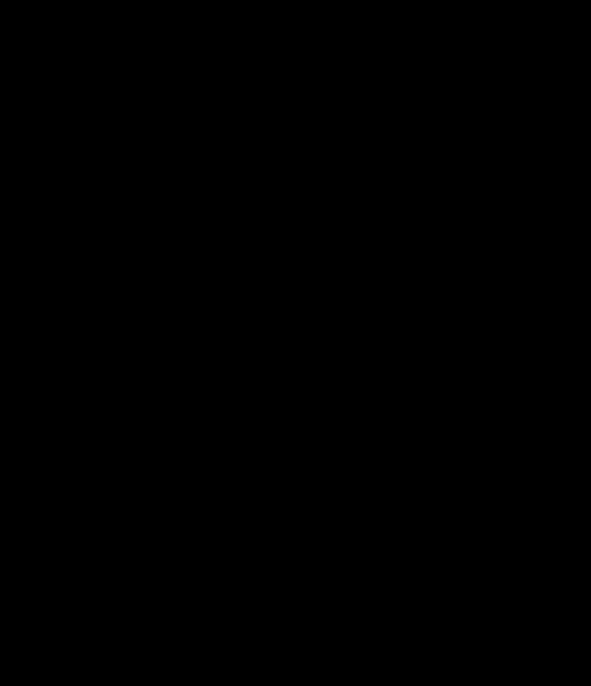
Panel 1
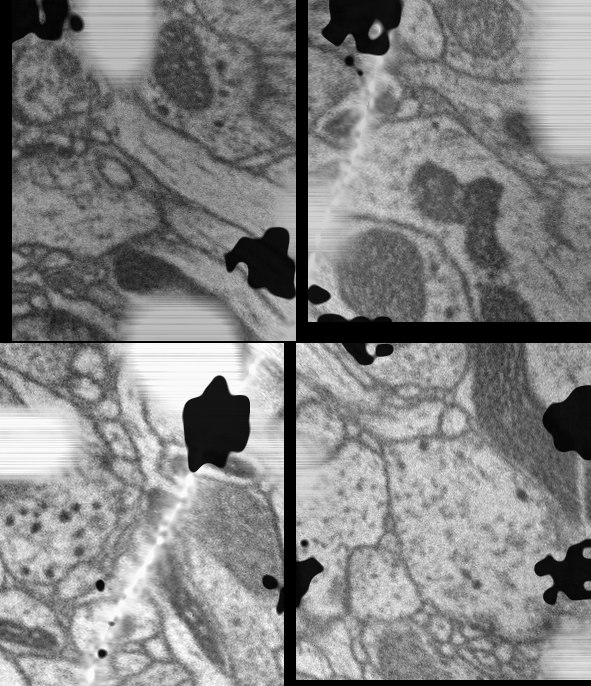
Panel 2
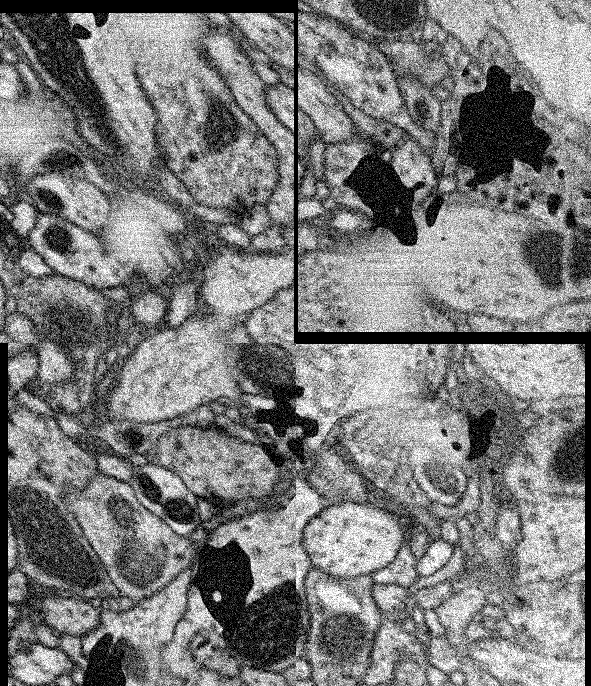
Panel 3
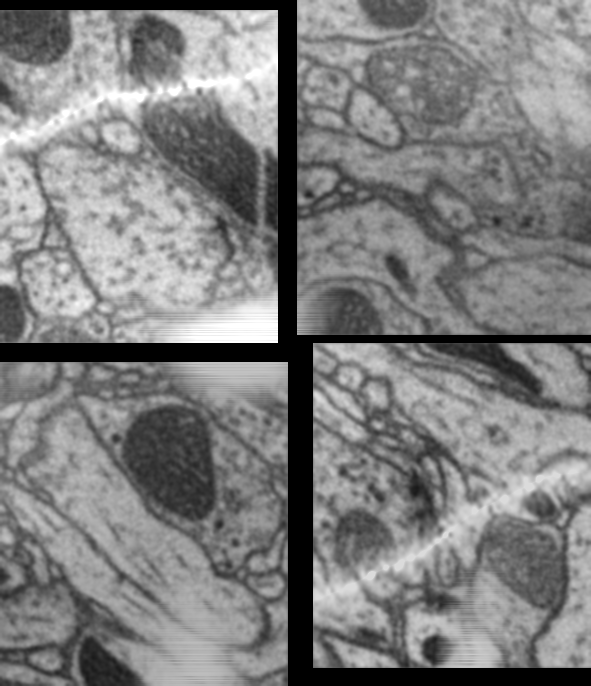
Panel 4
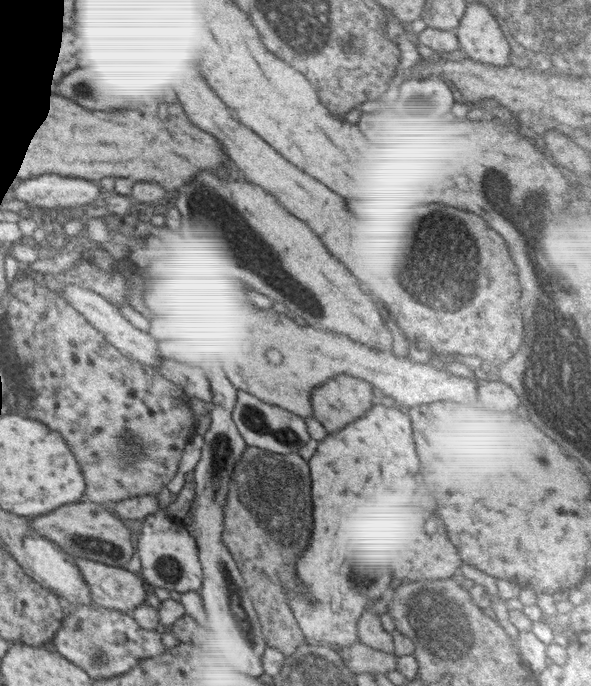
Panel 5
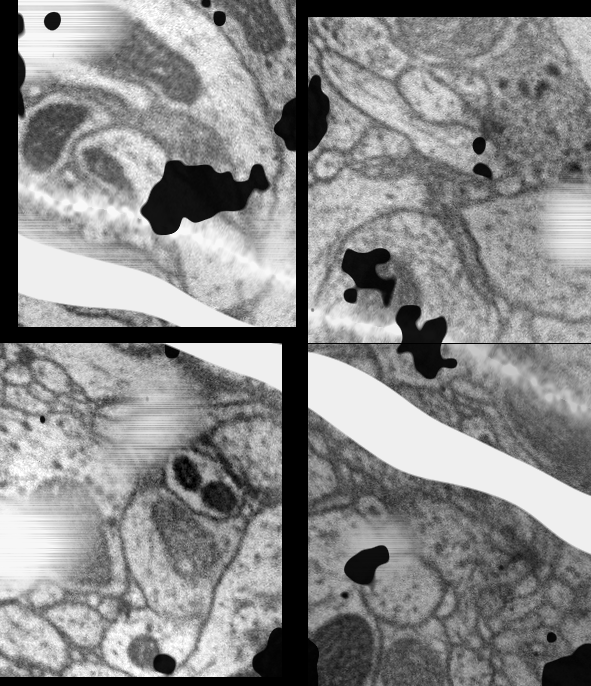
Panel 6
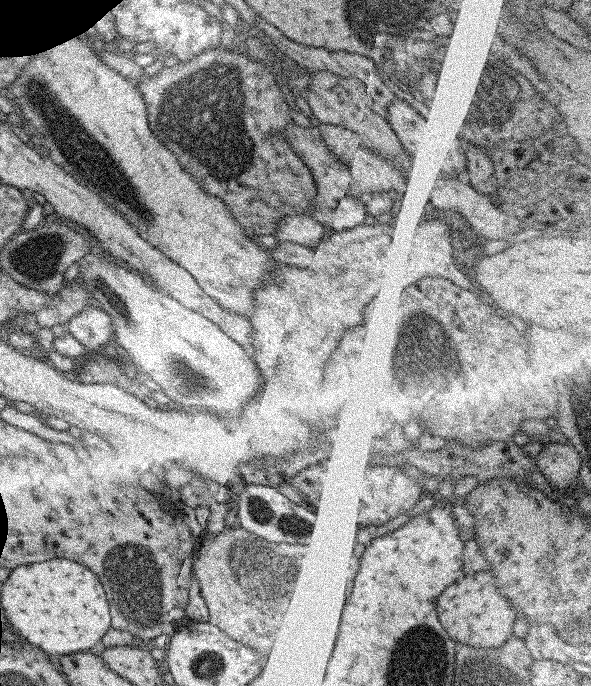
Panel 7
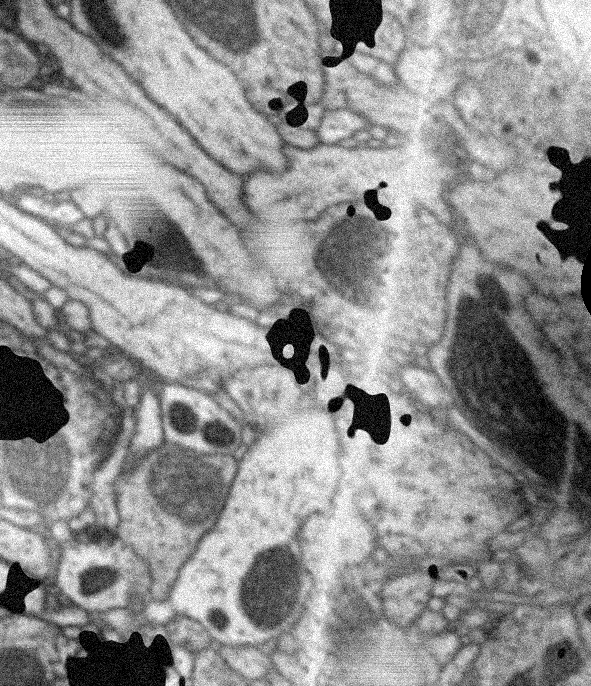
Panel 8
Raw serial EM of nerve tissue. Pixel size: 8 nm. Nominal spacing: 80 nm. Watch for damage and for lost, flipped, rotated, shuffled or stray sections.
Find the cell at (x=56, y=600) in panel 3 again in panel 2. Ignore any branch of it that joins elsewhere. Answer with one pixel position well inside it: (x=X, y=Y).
(x=13, y=621)

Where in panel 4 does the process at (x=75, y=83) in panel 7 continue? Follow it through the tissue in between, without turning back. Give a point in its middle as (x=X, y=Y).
(x=77, y=471)

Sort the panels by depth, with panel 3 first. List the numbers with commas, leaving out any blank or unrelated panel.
3, 6, 7, 8, 4, 5, 2

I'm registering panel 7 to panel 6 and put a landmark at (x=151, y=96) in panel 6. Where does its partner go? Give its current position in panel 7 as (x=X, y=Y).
(x=129, y=229)

